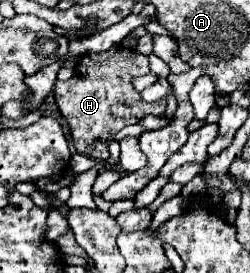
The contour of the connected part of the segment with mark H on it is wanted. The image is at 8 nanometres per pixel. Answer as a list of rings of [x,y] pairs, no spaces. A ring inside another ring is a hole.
[[[112,46],[106,52],[100,54],[84,54],[78,58],[74,76],[66,82],[56,82],[52,94],[58,104],[60,114],[66,118],[70,126],[70,136],[72,144],[78,152],[96,160],[108,160],[108,144],[112,142],[114,134],[120,132],[124,126],[138,122],[140,118],[148,114],[164,114],[164,100],[156,104],[148,104],[142,100],[142,96],[134,90],[132,78],[134,76],[144,76],[148,74],[148,56],[124,48],[124,46]],[[162,104],[162,106],[158,106]]]

